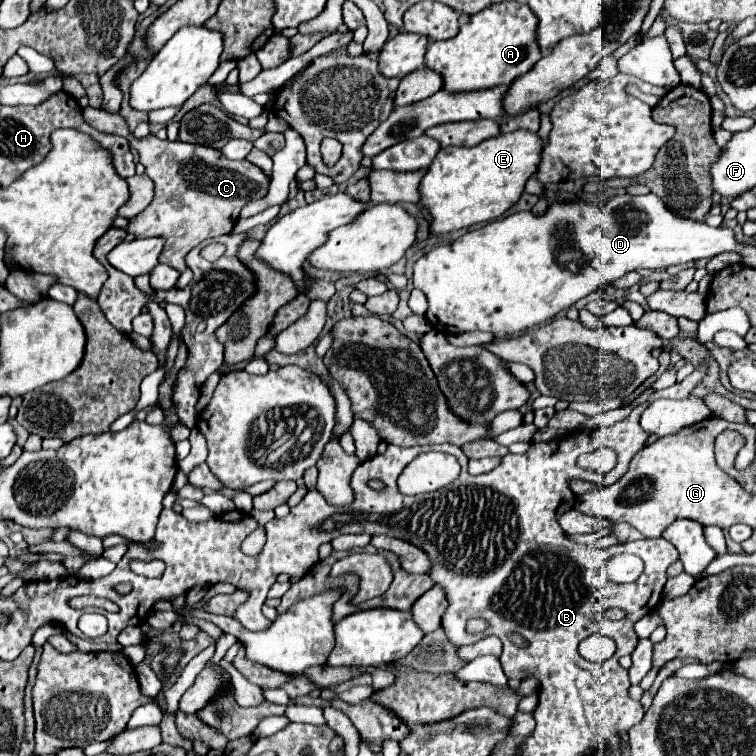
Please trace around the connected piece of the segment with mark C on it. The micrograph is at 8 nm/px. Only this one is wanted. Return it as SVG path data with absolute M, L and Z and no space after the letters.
M93 106L83 108L83 118L87 124L91 124L101 132L125 136L131 148L139 152L141 164L145 166L147 176L155 184L155 198L141 214L129 220L127 232L131 232L135 238L153 238L153 236L163 238L165 248L159 256L159 262L179 272L187 270L185 256L191 248L195 248L201 240L229 234L245 202L259 200L267 194L269 178L247 160L231 162L215 148L187 144L179 140L177 142L159 140L157 136L151 136L151 134L143 140L137 140L129 134L127 122L119 114L109 114Z

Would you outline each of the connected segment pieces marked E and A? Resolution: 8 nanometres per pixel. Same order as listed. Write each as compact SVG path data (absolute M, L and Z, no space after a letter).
M533 132L499 134L473 148L465 148L465 146L441 148L419 186L419 194L421 194L419 204L429 214L429 234L435 234L435 236L449 234L479 222L489 222L499 218L523 194L527 178L537 170L537 164L541 160L541 150L543 150L543 142Z
M519 2L493 4L493 8L485 8L483 12L471 16L469 22L461 26L455 38L433 42L425 54L425 66L441 74L443 90L451 94L453 92L477 92L477 90L487 90L493 86L509 86L515 78L529 72L533 64L541 58L541 52L535 44L535 28L537 28L537 18L529 6L519 4Z

